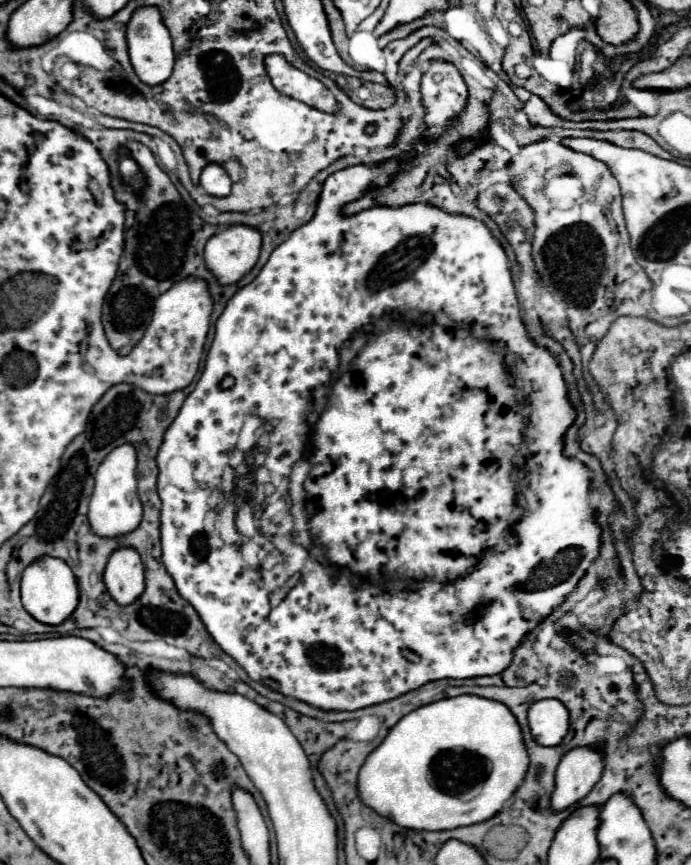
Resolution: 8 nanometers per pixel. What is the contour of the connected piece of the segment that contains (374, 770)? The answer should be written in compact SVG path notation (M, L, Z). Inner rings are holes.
M462 694L424 704L406 714L360 768L358 794L366 806L384 818L390 818L398 826L430 832L452 830L486 822L496 816L524 782L528 764L530 756L524 746L524 736L520 734L520 724L508 706L502 702L492 702L490 698ZM456 786L466 786L468 794L472 788L472 792L478 794L470 800L462 800L456 796Z

